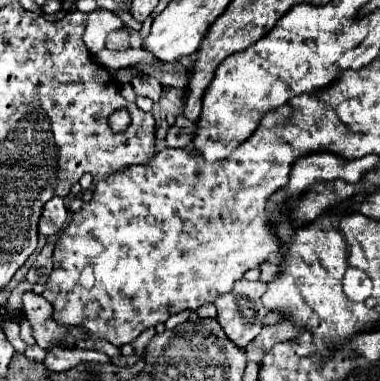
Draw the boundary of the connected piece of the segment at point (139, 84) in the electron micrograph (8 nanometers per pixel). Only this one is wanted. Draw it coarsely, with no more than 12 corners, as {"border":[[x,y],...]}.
{"border":[[148,75],[132,79],[136,95],[158,101],[160,81]]}

